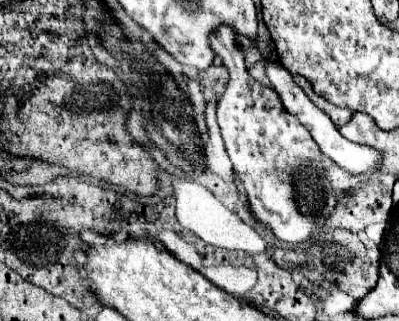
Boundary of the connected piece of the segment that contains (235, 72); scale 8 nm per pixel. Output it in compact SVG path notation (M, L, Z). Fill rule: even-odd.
M222 24L208 38L214 54L218 54L222 58L222 64L230 72L228 88L218 98L218 104L216 104L218 126L222 130L226 154L232 162L232 168L234 168L238 180L244 186L250 210L256 216L256 220L262 226L270 228L280 242L290 244L290 246L302 246L302 244L310 242L314 238L314 234L318 230L322 230L320 224L330 218L332 210L336 208L336 192L332 190L328 178L324 176L322 152L320 152L318 144L312 140L310 132L292 114L286 112L286 108L282 106L274 88L262 86L260 82L250 78L250 74L246 72L246 58L236 42L236 36L238 34L230 24Z

